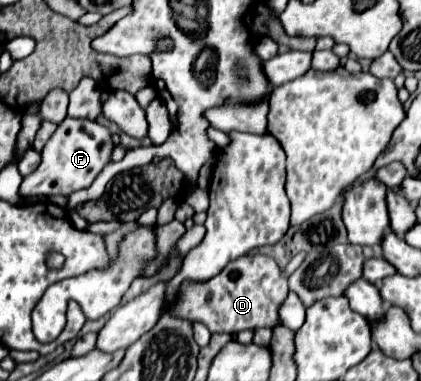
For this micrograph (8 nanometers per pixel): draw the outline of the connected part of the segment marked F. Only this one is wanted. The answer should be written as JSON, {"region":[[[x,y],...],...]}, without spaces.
{"region":[[[64,118],[64,122],[58,124],[52,138],[42,148],[42,164],[30,174],[22,178],[20,184],[20,198],[32,198],[32,196],[70,196],[76,190],[82,190],[92,184],[96,174],[108,164],[110,152],[114,144],[110,138],[110,132],[92,120],[78,120],[78,118]]]}

